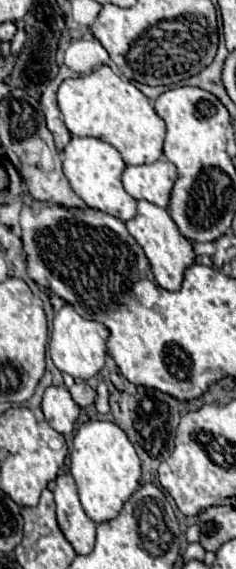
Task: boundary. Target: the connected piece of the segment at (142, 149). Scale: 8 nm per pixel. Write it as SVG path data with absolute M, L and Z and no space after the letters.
M108 65L98 67L90 75L66 79L58 89L58 107L72 135L110 143L120 151L126 165L156 163L164 155L164 119L154 111L150 99L136 85L116 75Z

